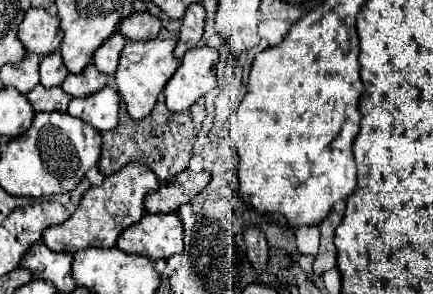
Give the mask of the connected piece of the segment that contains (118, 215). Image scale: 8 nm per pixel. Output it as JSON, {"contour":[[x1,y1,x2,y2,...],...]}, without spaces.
{"contour":[[130,162,122,170,104,178,102,186,92,186,84,194,76,212,62,222,60,226,50,226,46,230,44,244,56,252,78,252,90,246,112,248,120,232,132,224,136,224,144,216,144,196,160,188,160,178,142,162]]}

